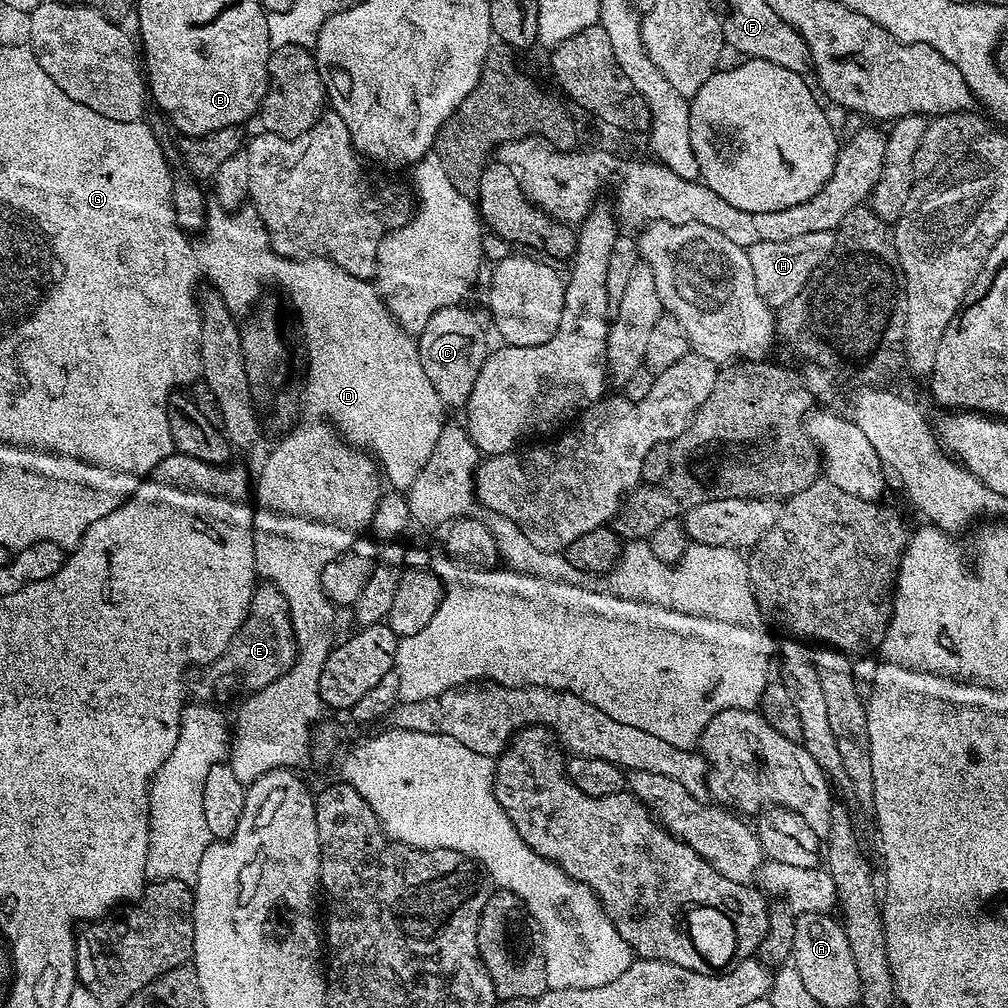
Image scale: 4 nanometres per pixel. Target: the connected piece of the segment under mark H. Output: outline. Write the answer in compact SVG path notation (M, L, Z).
M818 230L818 234L802 234L790 242L758 242L758 246L747 248L750 266L754 270L758 294L762 294L764 301L773 310L779 310L782 306L786 306L786 302L790 302L790 298L794 298L794 294L798 294L806 286L806 282L812 277L814 270L818 270L818 266L822 266L822 262L830 254L830 250L834 250L835 241L835 232Z

